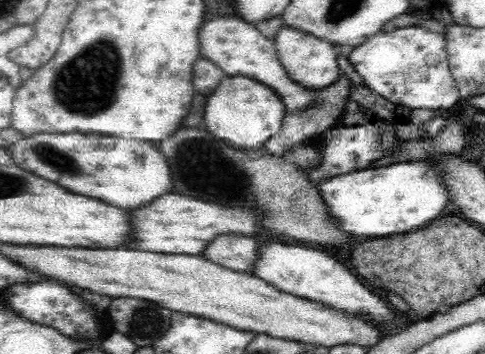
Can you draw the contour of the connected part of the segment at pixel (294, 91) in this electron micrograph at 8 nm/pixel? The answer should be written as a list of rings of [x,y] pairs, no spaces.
[[[214,18],[200,28],[200,54],[211,60],[225,74],[230,76],[248,76],[258,80],[274,90],[284,103],[286,114],[299,115],[310,107],[317,105],[315,98],[324,89],[305,90],[289,79],[288,73],[279,61],[274,44],[262,36],[254,26],[236,20],[236,18]]]

